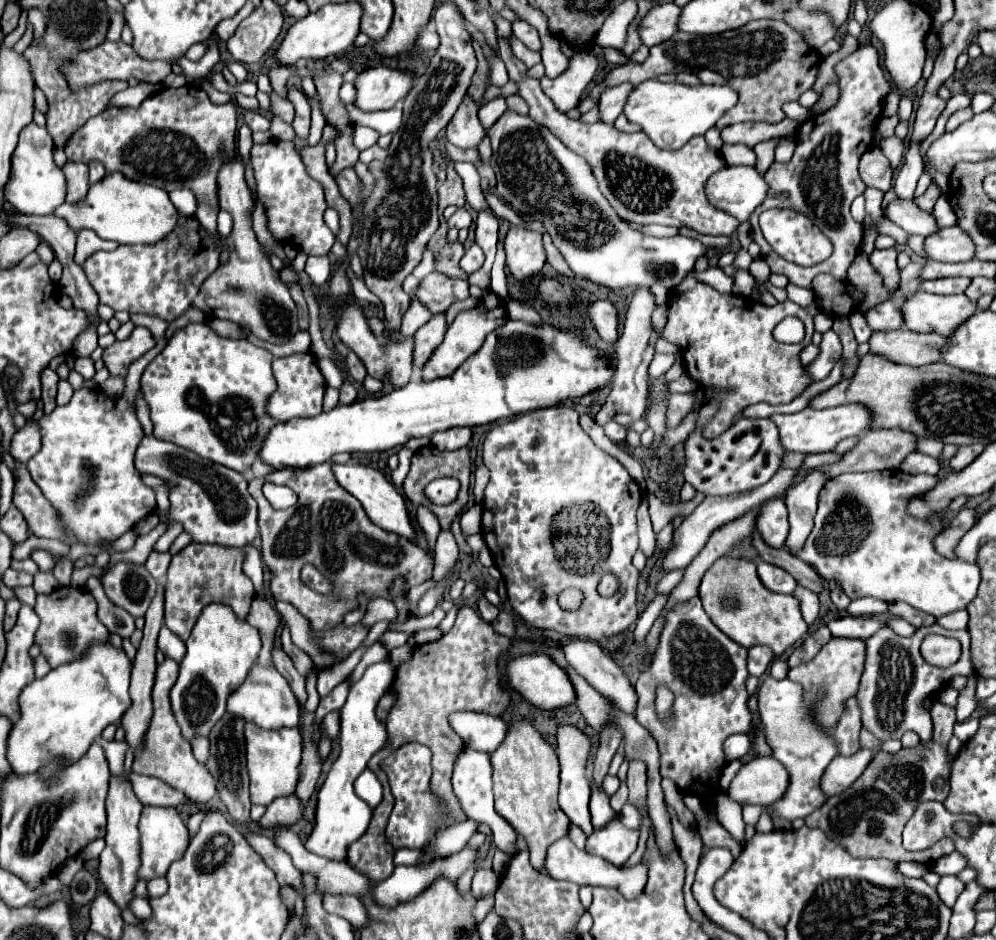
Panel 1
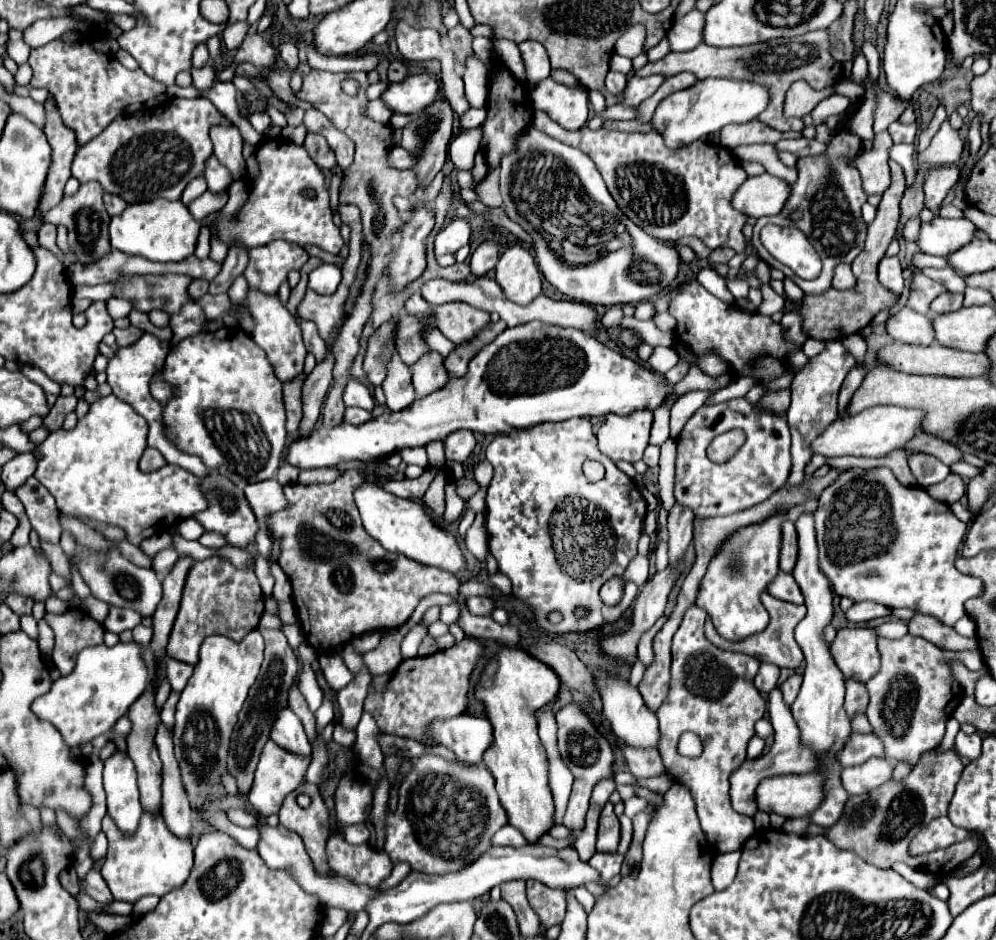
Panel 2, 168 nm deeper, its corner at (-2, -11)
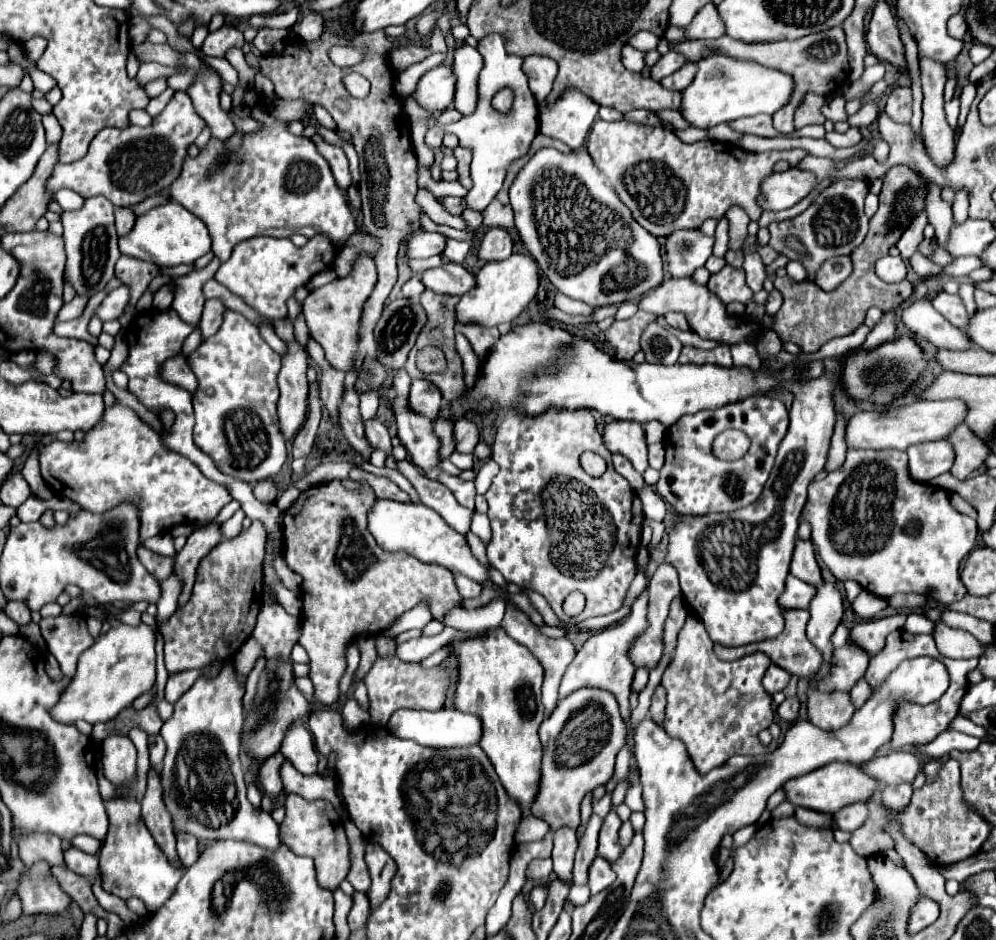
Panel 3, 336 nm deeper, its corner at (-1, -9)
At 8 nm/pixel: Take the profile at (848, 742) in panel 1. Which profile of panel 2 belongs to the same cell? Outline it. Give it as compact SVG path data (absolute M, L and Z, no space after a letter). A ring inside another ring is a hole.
M849 679L845 681L847 687L847 695L845 695L845 711L849 715L849 719L855 719L857 713L865 713L867 709L867 689L865 685Z

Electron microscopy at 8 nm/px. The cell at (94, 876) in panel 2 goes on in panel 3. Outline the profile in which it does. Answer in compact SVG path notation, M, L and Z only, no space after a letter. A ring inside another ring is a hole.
M70 847L64 851L64 859L66 859L66 867L78 875L90 877L92 881L96 879L98 873L98 855L88 855L76 847Z

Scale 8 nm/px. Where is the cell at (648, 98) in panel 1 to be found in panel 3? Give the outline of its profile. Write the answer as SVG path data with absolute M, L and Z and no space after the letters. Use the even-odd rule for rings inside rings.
M710 55L698 61L698 73L682 91L682 107L680 113L686 121L690 121L698 129L712 129L718 123L728 123L740 117L748 117L754 113L742 113L742 111L772 111L768 115L774 115L778 109L782 109L794 91L794 77L788 73L782 73L778 69L762 67L754 61L738 61L730 59L726 55Z

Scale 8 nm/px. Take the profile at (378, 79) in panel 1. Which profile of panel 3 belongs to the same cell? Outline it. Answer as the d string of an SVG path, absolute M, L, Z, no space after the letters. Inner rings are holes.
M438 65L424 73L416 91L416 101L430 111L444 111L454 101L454 71L452 67Z

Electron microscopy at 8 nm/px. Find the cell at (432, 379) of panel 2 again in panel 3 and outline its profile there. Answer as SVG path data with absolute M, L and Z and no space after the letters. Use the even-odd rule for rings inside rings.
M412 381L408 401L410 401L410 409L414 409L414 413L422 413L424 417L430 417L432 423L438 419L438 409L442 407L442 395L432 383Z

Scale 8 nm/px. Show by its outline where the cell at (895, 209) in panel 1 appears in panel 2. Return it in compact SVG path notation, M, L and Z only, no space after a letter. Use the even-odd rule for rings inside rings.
M935 215L929 223L921 223L917 245L923 253L931 255L949 255L963 247L965 243L973 241L975 225L969 219L943 219Z

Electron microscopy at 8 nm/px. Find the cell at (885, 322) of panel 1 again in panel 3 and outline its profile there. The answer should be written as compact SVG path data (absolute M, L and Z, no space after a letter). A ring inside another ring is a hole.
M914 301L910 305L904 307L902 311L902 323L912 329L914 333L918 333L920 337L924 337L926 341L948 341L948 343L934 343L940 349L972 349L976 347L974 343L970 343L970 339L966 337L964 329L958 329L954 325L950 325L934 307L930 301Z

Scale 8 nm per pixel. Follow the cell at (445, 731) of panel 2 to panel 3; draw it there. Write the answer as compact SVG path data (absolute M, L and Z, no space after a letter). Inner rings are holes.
M398 709L388 723L388 729L400 739L414 739L426 747L450 749L450 747L468 747L480 741L482 723L472 713L462 713L458 709L440 709L440 711L412 711L412 709Z

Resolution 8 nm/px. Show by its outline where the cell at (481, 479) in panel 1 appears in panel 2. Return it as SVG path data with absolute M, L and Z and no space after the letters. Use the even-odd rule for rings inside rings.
M489 461L479 463L475 467L475 481L479 483L479 487L481 489L487 489L489 483L491 483L491 479L493 479L493 467L491 467L491 463Z

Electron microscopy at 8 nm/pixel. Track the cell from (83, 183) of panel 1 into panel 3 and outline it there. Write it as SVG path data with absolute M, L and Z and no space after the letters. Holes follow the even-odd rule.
M90 197L86 199L84 207L78 211L64 211L62 213L64 223L64 239L66 239L66 275L70 285L76 289L78 295L92 295L92 291L102 291L108 281L114 277L114 263L120 257L118 249L118 235L114 229L114 205L106 197Z

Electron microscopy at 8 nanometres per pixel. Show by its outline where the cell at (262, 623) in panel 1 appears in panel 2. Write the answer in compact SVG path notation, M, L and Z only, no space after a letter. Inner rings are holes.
M259 627L259 633L265 639L265 661L263 661L261 673L259 673L255 685L251 687L249 697L239 713L239 721L231 733L231 745L229 745L229 755L227 755L227 771L229 771L229 775L235 777L241 799L245 799L247 793L251 791L253 771L257 767L259 753L261 753L265 741L269 739L269 731L271 731L277 711L287 703L287 691L297 681L297 673L299 673L297 655L289 647L283 631Z

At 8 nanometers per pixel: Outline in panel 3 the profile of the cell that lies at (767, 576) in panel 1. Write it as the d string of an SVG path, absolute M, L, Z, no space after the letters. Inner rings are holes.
M788 575L786 591L782 593L778 603L780 603L782 609L808 609L812 597L814 597L814 587L812 585L804 583L804 581L798 581L796 577Z

